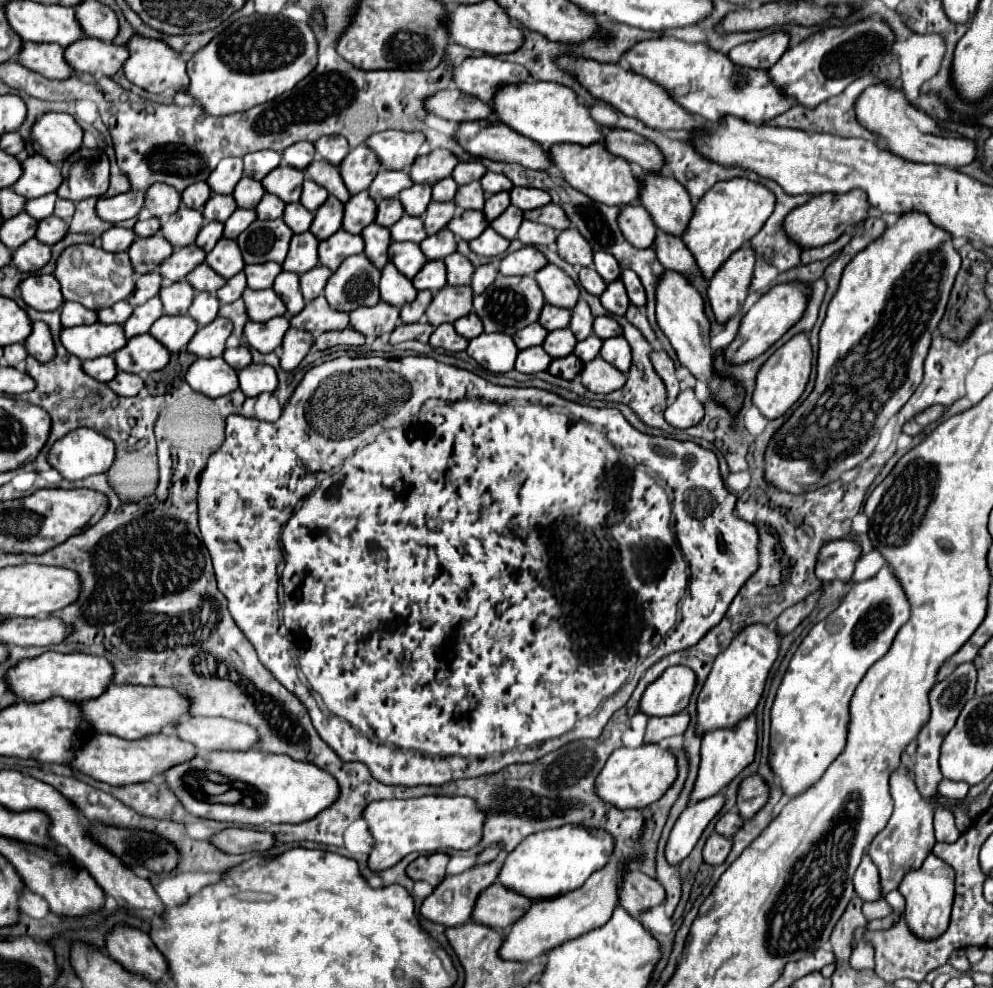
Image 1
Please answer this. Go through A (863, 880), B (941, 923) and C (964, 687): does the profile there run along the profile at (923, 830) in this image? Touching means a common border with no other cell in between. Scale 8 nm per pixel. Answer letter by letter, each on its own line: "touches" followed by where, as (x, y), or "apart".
A: touches (877, 870)
B: touches (913, 869)
C: touches (916, 786)

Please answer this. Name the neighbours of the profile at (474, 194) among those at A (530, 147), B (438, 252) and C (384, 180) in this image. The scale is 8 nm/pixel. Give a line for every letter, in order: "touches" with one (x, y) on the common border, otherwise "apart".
A: apart
B: apart
C: apart

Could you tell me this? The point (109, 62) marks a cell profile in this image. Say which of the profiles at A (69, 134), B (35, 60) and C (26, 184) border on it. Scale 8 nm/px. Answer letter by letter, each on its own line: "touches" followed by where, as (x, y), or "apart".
A: apart
B: touches (67, 61)
C: apart

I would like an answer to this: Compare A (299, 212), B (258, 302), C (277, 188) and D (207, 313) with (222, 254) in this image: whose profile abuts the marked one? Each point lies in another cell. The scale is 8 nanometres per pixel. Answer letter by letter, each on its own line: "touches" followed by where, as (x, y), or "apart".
A: apart
B: apart
C: apart
D: apart

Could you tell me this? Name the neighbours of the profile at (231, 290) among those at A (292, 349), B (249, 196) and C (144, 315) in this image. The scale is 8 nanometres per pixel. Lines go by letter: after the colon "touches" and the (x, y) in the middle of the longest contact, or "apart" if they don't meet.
A: apart
B: apart
C: apart

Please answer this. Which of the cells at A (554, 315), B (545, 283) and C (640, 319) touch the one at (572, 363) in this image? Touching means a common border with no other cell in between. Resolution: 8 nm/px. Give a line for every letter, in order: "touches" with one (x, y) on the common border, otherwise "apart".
A: apart
B: apart
C: apart

